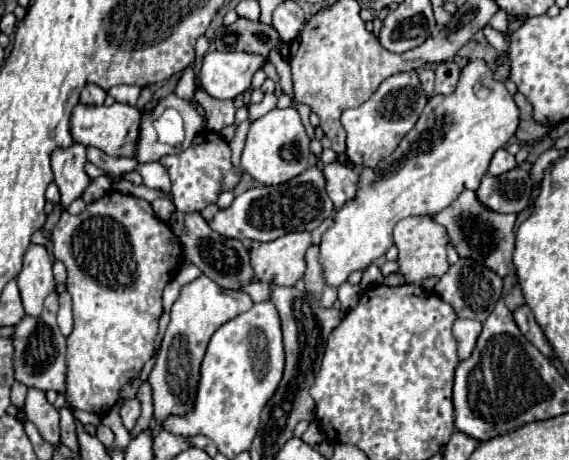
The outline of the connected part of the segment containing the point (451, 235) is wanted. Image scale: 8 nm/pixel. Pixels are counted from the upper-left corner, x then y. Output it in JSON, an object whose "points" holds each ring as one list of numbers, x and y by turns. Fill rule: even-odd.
{"points":[[463,191,449,207,435,215,435,223,445,227,447,241,455,247,459,257,467,257,489,267,501,279,507,275,515,275,515,267,511,263,511,255,515,249,515,215,489,213,489,209,477,199,475,191]]}

